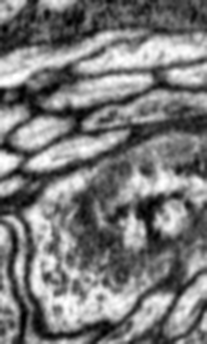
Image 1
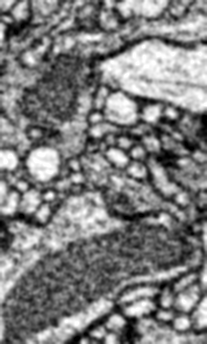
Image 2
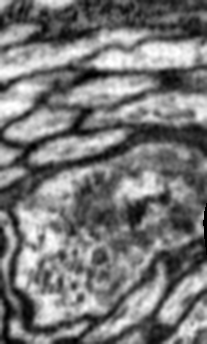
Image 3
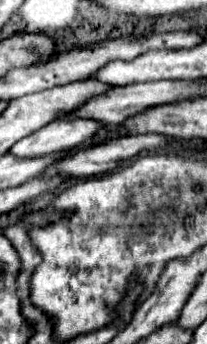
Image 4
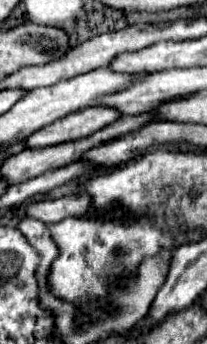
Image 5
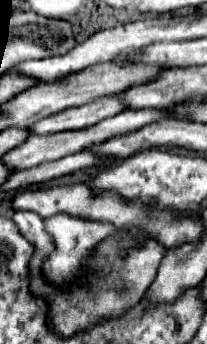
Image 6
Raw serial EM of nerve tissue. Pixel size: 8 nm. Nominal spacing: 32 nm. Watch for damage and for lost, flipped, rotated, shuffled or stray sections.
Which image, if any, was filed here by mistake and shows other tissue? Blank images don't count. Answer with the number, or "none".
2

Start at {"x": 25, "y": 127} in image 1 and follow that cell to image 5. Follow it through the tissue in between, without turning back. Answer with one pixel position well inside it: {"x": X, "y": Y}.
{"x": 87, "y": 122}

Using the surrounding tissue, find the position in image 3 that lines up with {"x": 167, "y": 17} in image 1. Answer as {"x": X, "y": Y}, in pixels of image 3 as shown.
{"x": 161, "y": 20}

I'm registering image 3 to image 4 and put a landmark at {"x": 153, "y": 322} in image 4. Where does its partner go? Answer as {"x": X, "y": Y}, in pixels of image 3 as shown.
{"x": 136, "y": 312}

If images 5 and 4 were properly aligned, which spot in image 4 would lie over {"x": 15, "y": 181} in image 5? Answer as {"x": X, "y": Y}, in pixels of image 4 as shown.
{"x": 5, "y": 186}

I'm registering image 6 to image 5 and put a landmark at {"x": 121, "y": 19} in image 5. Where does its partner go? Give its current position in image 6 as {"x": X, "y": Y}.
{"x": 122, "y": 15}

